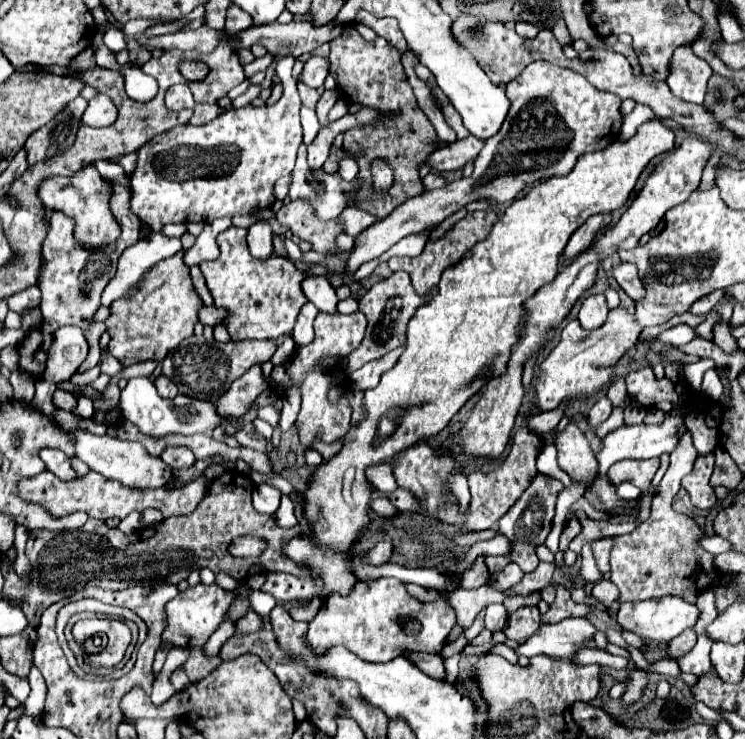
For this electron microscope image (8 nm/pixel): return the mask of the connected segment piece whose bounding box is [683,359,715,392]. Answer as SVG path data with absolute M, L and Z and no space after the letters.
M701 359L697 363L685 365L683 368L684 379L691 390L695 392L700 390L704 373L711 367L715 367L711 363L711 359Z

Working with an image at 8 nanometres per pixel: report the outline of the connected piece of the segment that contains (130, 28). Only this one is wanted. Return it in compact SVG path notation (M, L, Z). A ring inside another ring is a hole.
M136 19L131 20L127 25L124 25L123 31L125 35L136 35L137 33L143 33L146 29L153 26L155 23L150 20Z

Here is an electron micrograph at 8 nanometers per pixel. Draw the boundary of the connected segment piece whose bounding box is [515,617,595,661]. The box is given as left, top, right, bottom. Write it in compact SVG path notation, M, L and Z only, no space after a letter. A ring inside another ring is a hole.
M569 617L555 625L541 625L527 641L523 641L515 653L519 657L549 655L553 659L569 659L585 639L593 639L595 627L581 617Z

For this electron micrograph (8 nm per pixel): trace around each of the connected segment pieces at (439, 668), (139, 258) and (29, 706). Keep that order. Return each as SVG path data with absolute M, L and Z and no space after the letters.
M411 653L409 659L429 677L433 679L445 679L445 667L441 655L429 655L429 653Z
M147 233L139 239L139 243L125 249L119 259L119 269L115 279L103 291L103 307L111 307L113 301L131 297L137 291L139 281L143 279L145 271L149 271L155 263L183 251L179 239L165 237L163 233Z
M31 665L31 673L27 675L27 679L31 683L31 695L23 703L23 709L25 709L23 715L41 717L43 703L45 703L45 681L43 681L43 675L39 673L39 669L35 665Z

